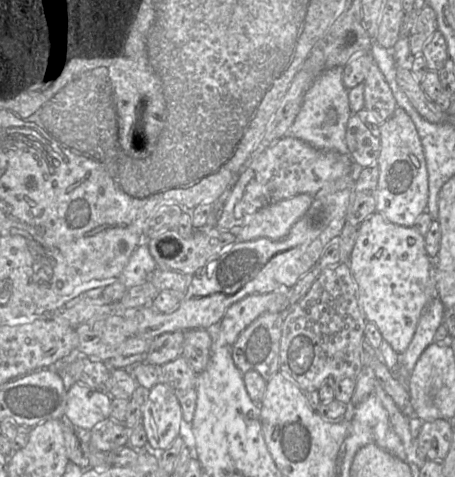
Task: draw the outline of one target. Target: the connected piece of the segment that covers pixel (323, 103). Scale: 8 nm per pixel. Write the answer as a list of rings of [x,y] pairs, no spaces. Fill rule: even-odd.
[[[343,67],[324,71],[305,94],[301,109],[286,136],[300,139],[320,150],[334,150],[349,155],[346,129],[352,111],[348,91],[343,84]]]

